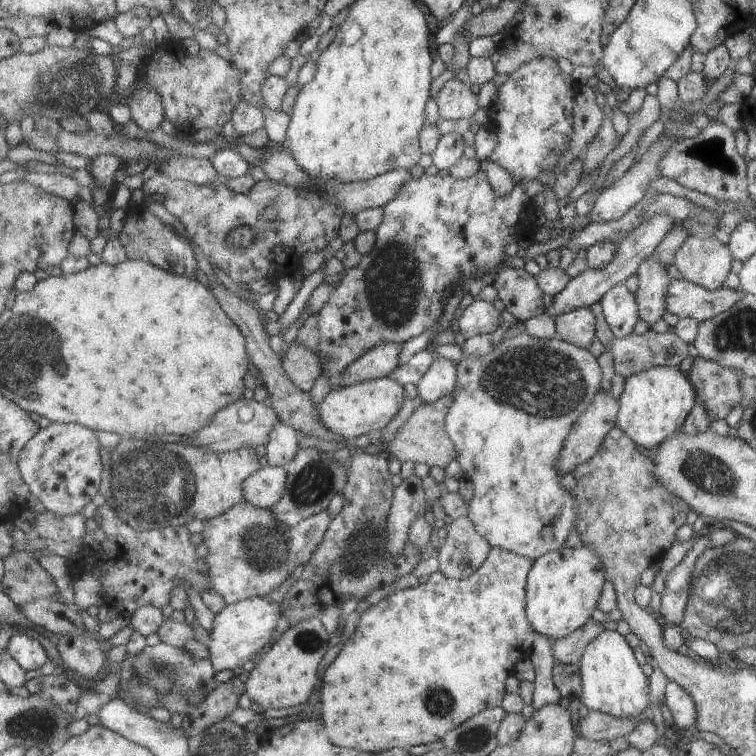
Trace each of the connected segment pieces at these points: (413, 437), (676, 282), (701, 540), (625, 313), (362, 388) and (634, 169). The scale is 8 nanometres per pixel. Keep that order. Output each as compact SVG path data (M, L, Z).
M448 395L435 403L418 403L413 416L397 432L386 448L391 456L398 457L402 462L426 463L430 467L442 467L452 464L460 456L455 442L447 429L447 418L455 405L455 396Z
M672 279L667 286L666 306L668 312L680 319L692 317L697 323L714 318L737 303L746 292L720 287L709 291L686 279Z
M708 524L707 529L699 534L696 542L686 553L682 562L668 574L665 588L661 592L659 616L663 618L663 622L680 626L683 621L690 596L692 573L701 554L712 547L710 533L713 531L714 526L714 524Z
M625 283L613 286L600 300L602 312L610 330L614 333L615 338L624 338L633 333L635 324L640 320L637 302L627 288Z
M384 377L343 389L333 389L320 404L320 414L332 430L354 441L358 436L383 431L402 412L406 398L410 399L400 381L394 377Z
M663 134L655 140L643 155L640 163L634 163L624 177L602 192L592 210L588 213L595 223L610 222L620 218L639 200L646 196L646 189L651 180L660 178L658 163L663 154L679 140L664 138Z

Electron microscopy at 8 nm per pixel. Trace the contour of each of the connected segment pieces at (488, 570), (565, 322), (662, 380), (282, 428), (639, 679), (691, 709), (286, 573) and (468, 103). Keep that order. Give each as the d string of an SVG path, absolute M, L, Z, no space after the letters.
M492 547L482 566L470 578L451 579L439 570L430 576L427 583L422 583L419 587L397 589L377 605L372 605L367 609L361 615L359 622L355 624L354 636L346 642L340 658L328 665L328 674L325 674L326 678L323 680L322 708L324 710L322 710L322 714L324 714L324 722L328 726L328 732L332 734L332 742L336 742L338 746L362 749L364 752L372 752L372 754L380 754L390 748L410 751L411 748L420 745L440 743L448 733L468 722L479 712L484 709L500 707L500 702L506 692L504 680L510 676L508 672L512 672L516 662L529 659L534 641L537 639L537 634L534 634L534 628L532 628L526 613L527 576L531 572L532 565L534 565L534 561L527 556L520 556L500 547Z
M580 307L568 311L554 320L558 338L574 346L587 349L597 338L596 317L590 307Z
M652 367L626 379L619 399L616 427L638 447L649 453L682 428L686 417L698 402L691 382L679 369Z
M281 420L272 433L271 443L267 446L267 456L273 467L291 465L296 460L300 448L300 432Z
M602 631L583 652L579 669L581 672L582 692L580 700L590 711L598 711L615 717L628 719L637 717L649 704L649 678L634 658L633 649L618 631Z
M669 680L665 688L665 699L676 724L675 728L683 728L690 735L695 734L697 710L688 691L677 682Z
M248 501L241 502L232 510L222 516L205 522L205 529L201 533L210 550L206 556L208 566L208 581L211 588L222 595L227 604L233 605L256 597L267 597L286 584L292 576L300 576L302 566L306 566L319 549L319 546L327 536L335 516L325 510L320 514L303 520L298 526L292 527L286 522L280 521L271 509L261 509Z
M453 78L446 82L445 86L440 90L438 95L439 107L441 115L446 120L462 120L462 118L472 118L472 115L479 108L477 94L472 91L472 86Z

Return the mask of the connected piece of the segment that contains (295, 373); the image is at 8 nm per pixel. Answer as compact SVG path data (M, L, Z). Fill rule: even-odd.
M297 339L292 342L283 361L290 378L307 393L312 392L318 378L325 372L325 366L317 351Z

